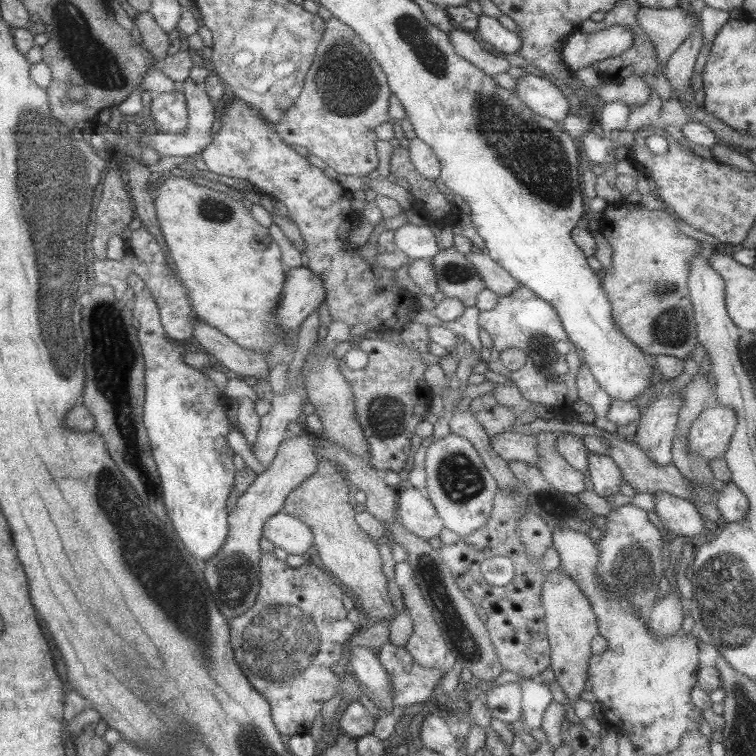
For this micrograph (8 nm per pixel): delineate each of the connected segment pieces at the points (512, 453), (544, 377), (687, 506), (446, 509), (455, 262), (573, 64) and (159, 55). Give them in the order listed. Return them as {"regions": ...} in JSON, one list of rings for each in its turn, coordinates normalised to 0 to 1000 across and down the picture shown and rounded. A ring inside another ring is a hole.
{"regions":[[[[676,570],[663,571],[657,577],[647,578],[647,586],[649,586],[649,593],[671,611],[679,607],[709,616],[712,601],[709,601],[708,575],[693,577]]],[[[687,377],[679,386],[673,386],[673,390],[659,392],[652,410],[634,411],[632,429],[636,435],[647,440],[652,452],[649,471],[647,471],[647,476],[642,476],[644,488],[675,501],[697,529],[728,537],[729,542],[739,540],[745,534],[755,536],[759,529],[766,529],[761,497],[766,492],[766,484],[771,484],[770,472],[762,458],[753,452],[741,422],[737,419],[737,413],[725,401],[721,401],[721,397],[714,397],[704,385]],[[676,460],[685,462],[694,468],[694,481],[689,484],[688,489],[673,491],[660,479],[660,466]]],[[[869,649],[864,655],[865,677],[889,709],[905,709],[918,716],[930,714],[934,706],[931,685],[922,679],[921,668],[881,651]]],[[[599,574],[573,583],[563,594],[561,622],[562,656],[591,701],[601,704],[607,712],[615,712],[644,690],[659,643],[620,583]]],[[[595,325],[581,329],[569,344],[578,382],[586,393],[604,396],[615,406],[628,403],[631,389],[640,382],[640,374],[626,351]]],[[[817,32],[782,44],[761,40],[747,52],[741,75],[747,87],[759,95],[786,82],[813,77],[832,63],[835,56],[836,42]]],[[[197,15],[180,16],[177,34],[184,41],[187,60],[189,60],[202,74],[205,83],[212,85],[225,69],[222,61],[226,50],[204,28]]]]}

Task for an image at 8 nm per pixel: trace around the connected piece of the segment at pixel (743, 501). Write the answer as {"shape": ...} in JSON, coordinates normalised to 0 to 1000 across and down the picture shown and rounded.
{"shape":[[[966,635],[952,639],[944,665],[960,692],[981,689],[989,672],[987,656]]]}

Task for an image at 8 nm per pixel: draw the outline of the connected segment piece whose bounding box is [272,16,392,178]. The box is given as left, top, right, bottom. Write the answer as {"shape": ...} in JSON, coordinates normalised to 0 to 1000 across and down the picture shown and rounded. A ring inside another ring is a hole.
{"shape":[[[439,21],[419,60],[411,87],[402,103],[401,119],[388,140],[380,144],[361,171],[380,192],[401,193],[444,230],[480,235],[500,218],[495,188],[496,167],[516,160],[513,152],[517,120],[509,97],[474,48]]]}

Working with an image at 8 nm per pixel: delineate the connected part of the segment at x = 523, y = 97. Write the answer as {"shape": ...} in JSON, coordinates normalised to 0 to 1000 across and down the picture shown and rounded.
{"shape":[[[698,91],[694,99],[683,103],[681,126],[702,148],[728,156],[735,163],[753,149],[753,136],[745,124],[721,102],[712,102]]]}

